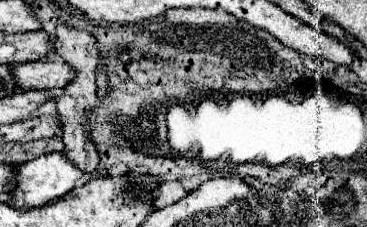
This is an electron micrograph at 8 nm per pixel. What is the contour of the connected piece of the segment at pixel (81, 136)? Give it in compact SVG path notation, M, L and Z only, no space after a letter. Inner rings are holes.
M57 26L57 42L55 42L55 50L57 54L75 70L73 80L61 90L61 94L55 98L57 102L57 110L59 116L63 120L63 144L65 144L65 154L67 158L79 166L83 172L93 174L99 168L99 156L95 152L93 142L89 140L87 134L87 122L85 122L85 110L89 110L91 106L95 106L99 102L97 98L97 86L95 86L95 68L97 68L97 46L95 46L95 38L87 32L77 32L73 28L67 26Z

